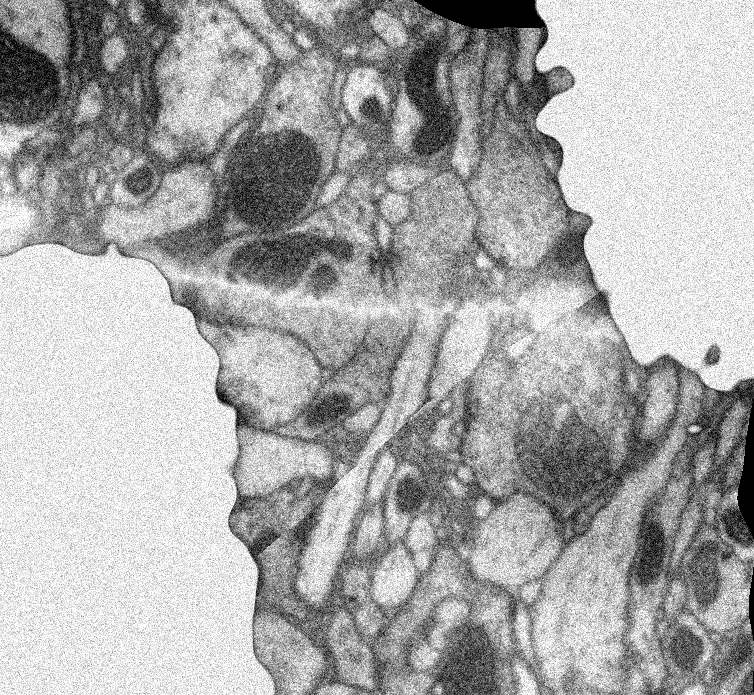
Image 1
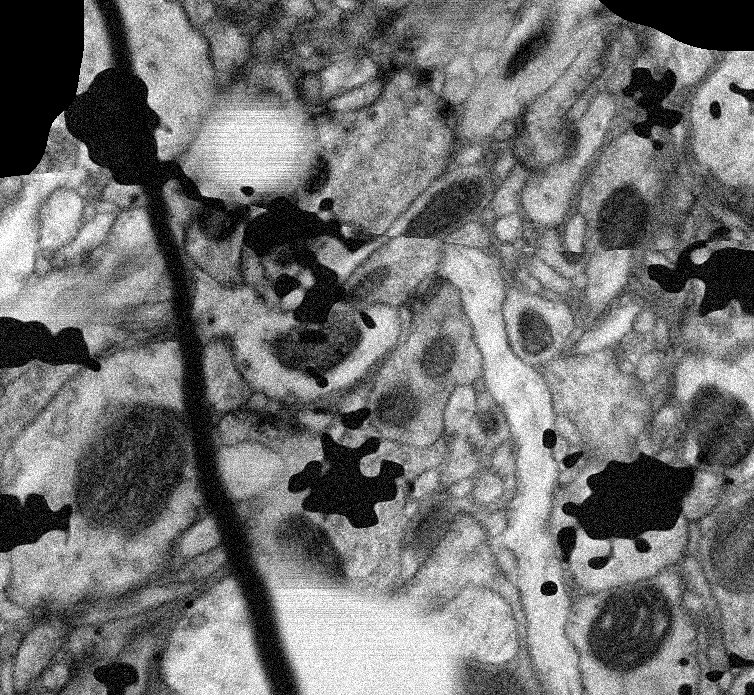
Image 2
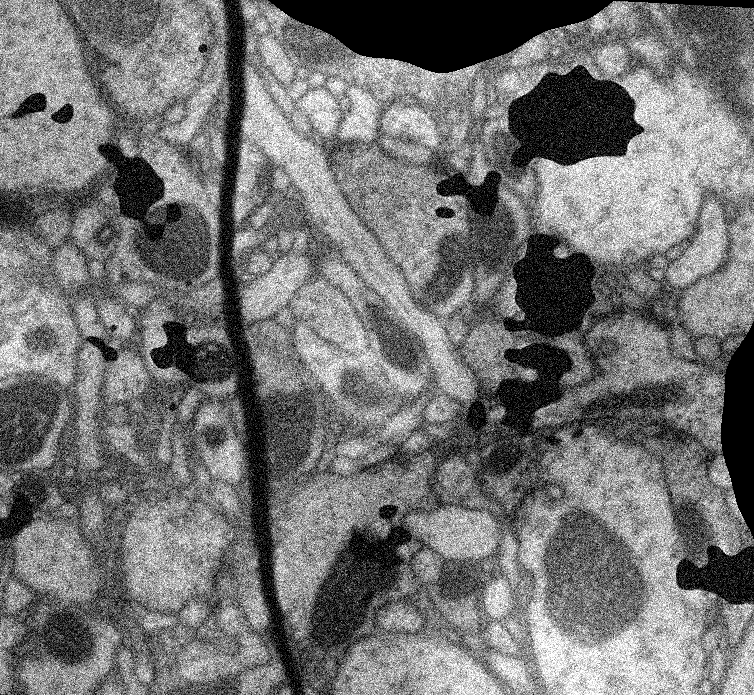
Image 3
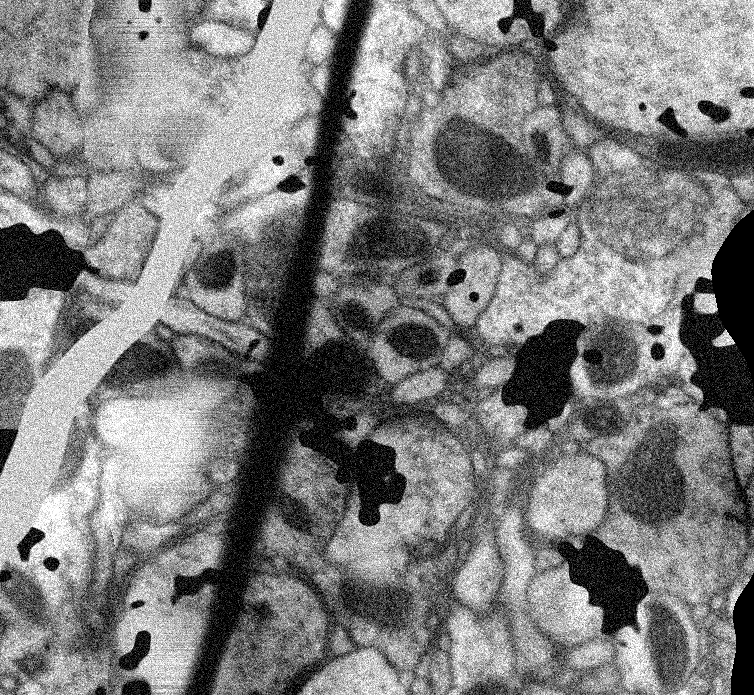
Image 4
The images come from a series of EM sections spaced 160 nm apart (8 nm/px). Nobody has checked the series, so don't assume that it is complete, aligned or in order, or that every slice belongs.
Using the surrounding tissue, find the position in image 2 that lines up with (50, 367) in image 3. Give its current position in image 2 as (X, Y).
(691, 358)

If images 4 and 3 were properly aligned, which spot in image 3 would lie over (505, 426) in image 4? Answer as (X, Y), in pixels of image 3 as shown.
(111, 503)

